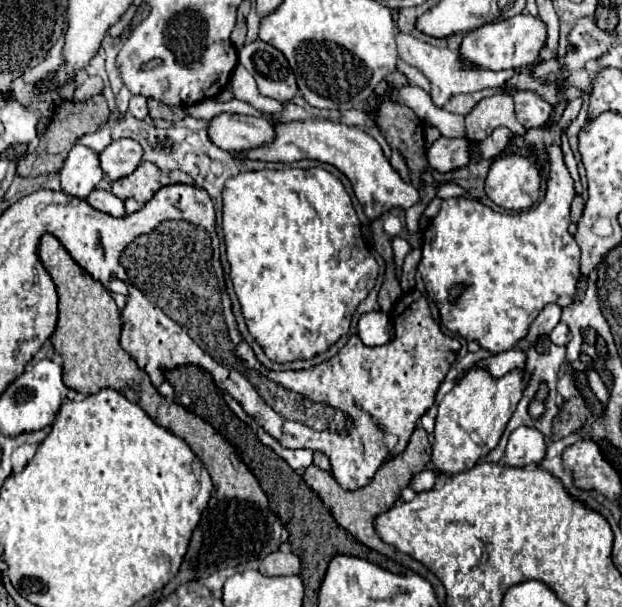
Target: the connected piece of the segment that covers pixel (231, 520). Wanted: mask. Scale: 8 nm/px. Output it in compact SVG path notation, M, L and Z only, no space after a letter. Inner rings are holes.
M53 234L41 236L37 254L45 270L51 274L59 294L59 320L51 342L63 358L63 384L85 396L97 394L103 388L113 388L129 402L139 404L155 424L163 426L189 444L213 480L215 492L209 500L209 506L201 514L197 530L193 532L185 560L175 578L175 586L189 580L203 580L221 568L245 564L275 552L279 544L287 540L287 530L269 510L267 496L261 490L257 478L237 458L233 446L223 436L219 436L211 424L191 414L183 406L167 402L151 384L149 376L121 348L121 312L109 290L77 264Z

